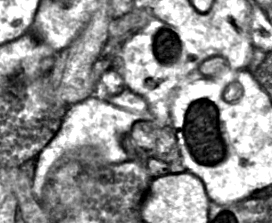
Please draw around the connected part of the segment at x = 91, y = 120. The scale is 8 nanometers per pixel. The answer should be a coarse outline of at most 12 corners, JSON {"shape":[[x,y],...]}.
{"shape":[[97,96],[69,107],[35,158],[40,200],[57,162],[110,166],[129,157],[122,139],[148,110],[123,110]]}

